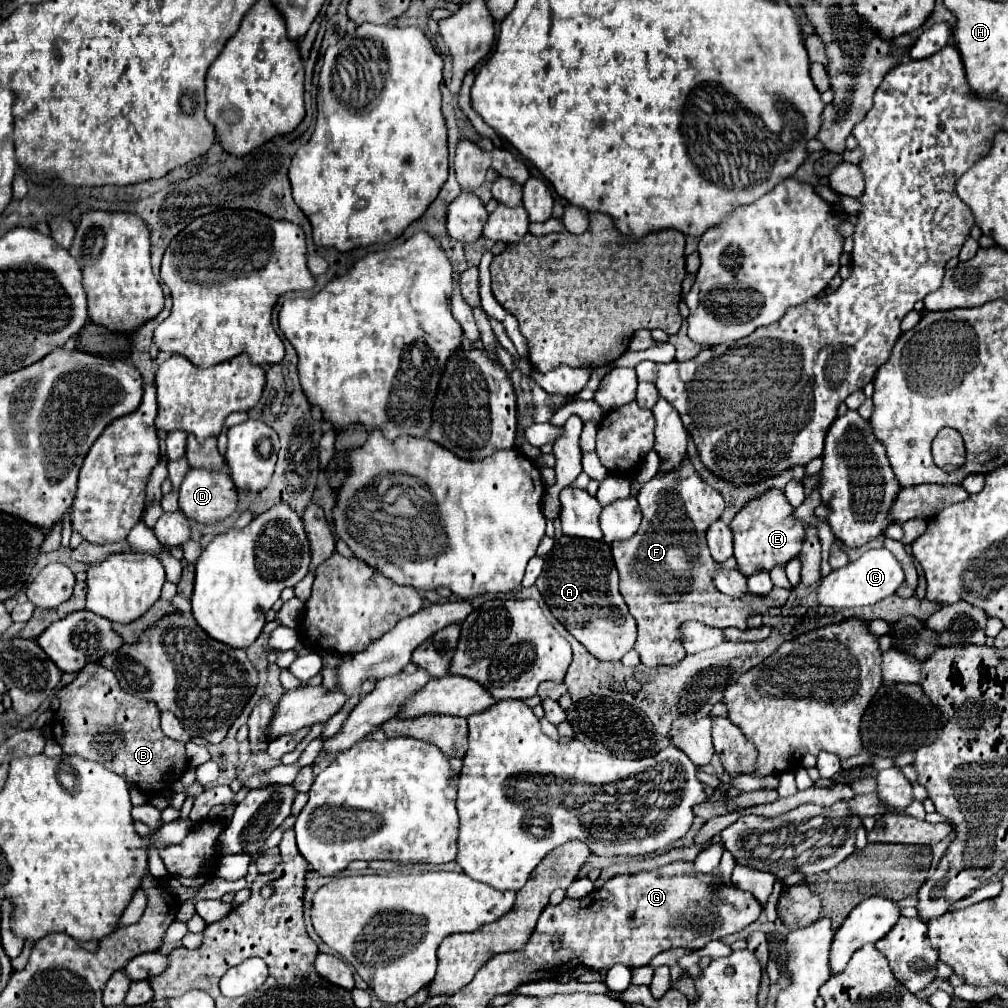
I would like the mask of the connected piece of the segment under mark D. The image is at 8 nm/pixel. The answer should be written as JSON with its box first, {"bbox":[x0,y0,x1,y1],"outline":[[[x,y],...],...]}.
{"bbox":[179,468,237,524],"outline":[[[191,468],[179,488],[179,508],[181,512],[199,524],[213,524],[229,518],[237,510],[237,488],[227,474],[227,470],[195,470]]]}

